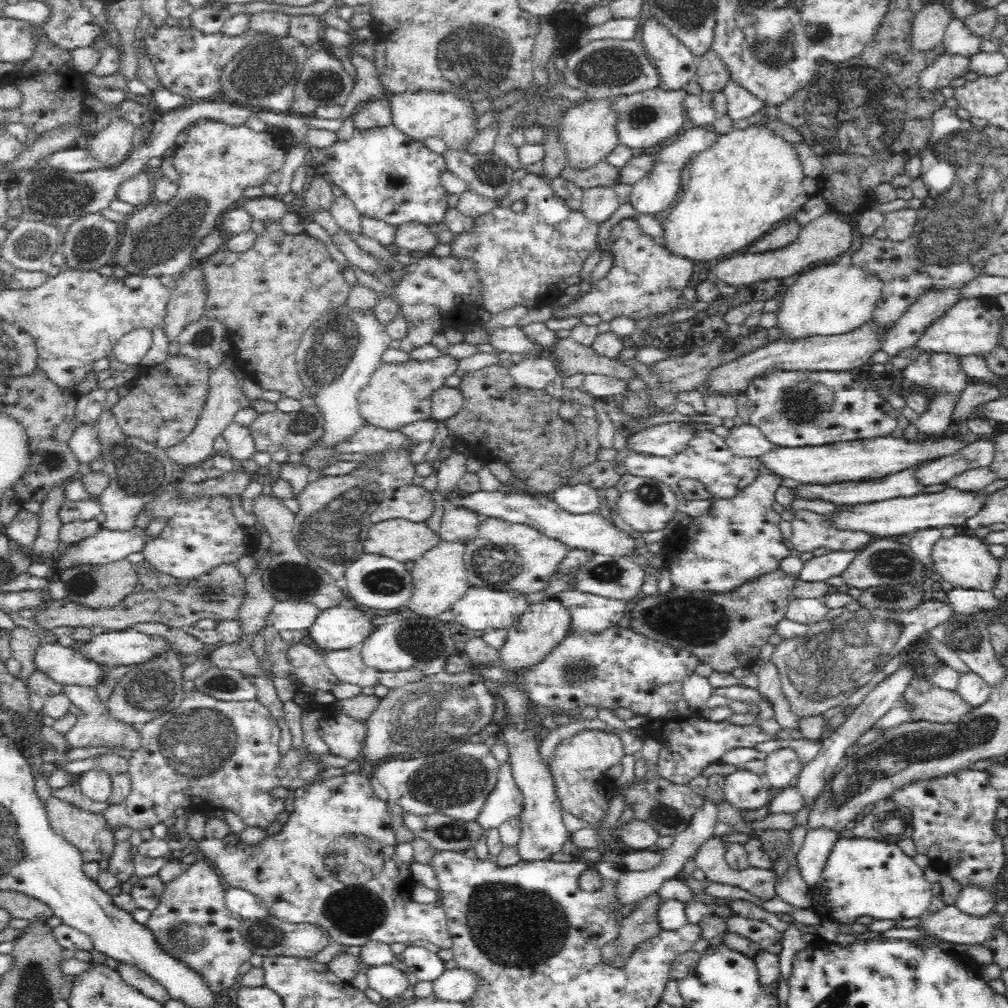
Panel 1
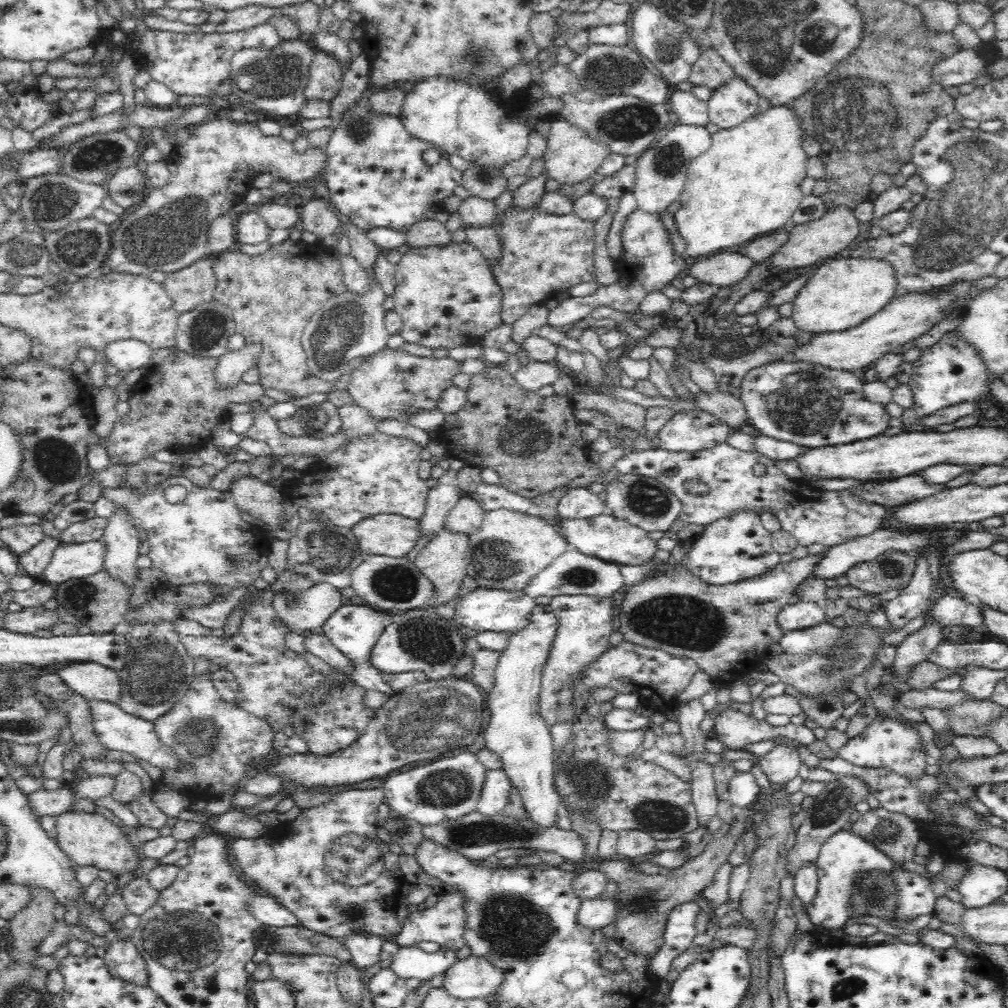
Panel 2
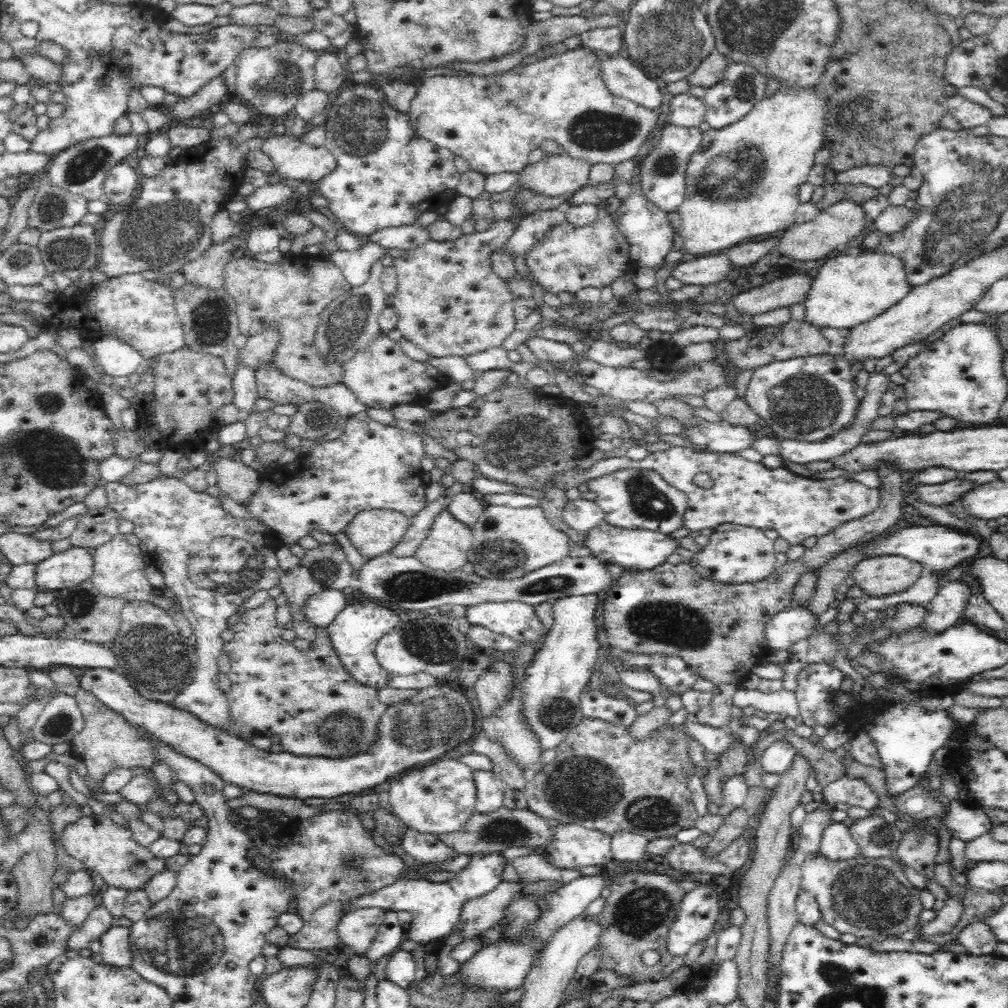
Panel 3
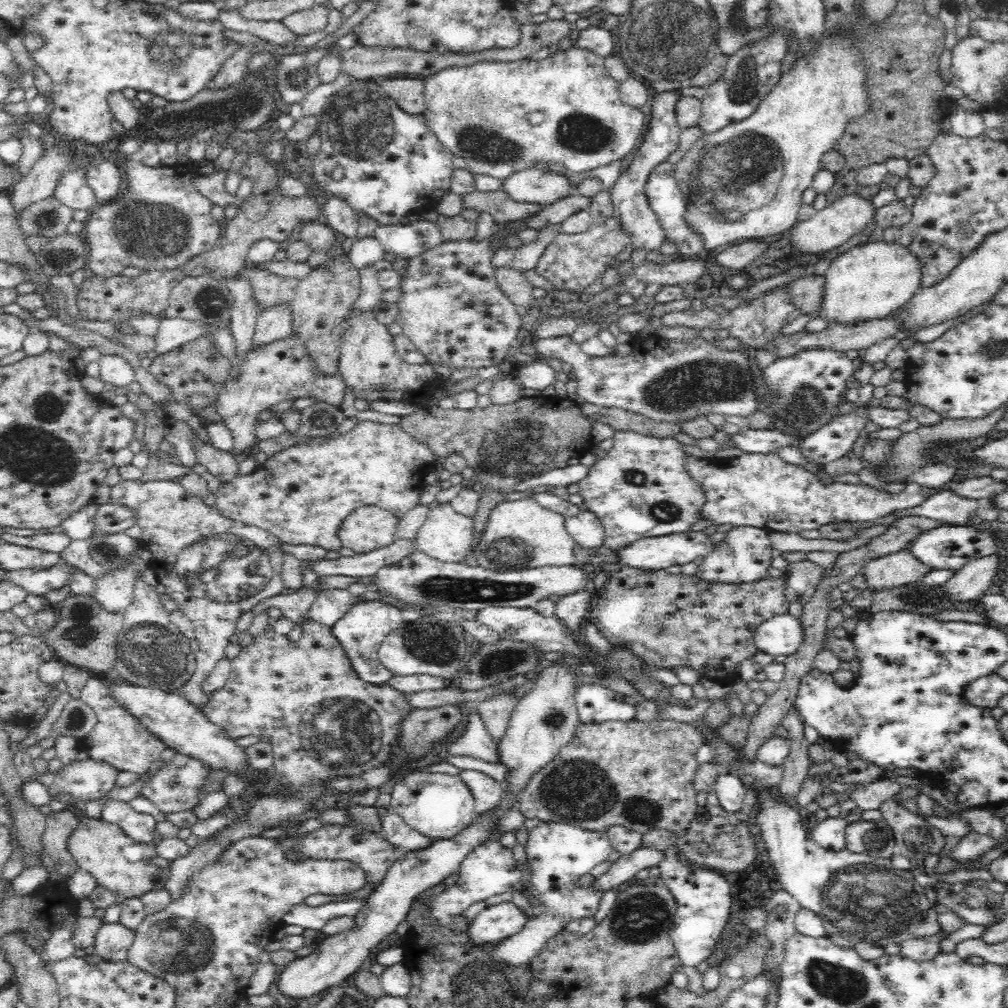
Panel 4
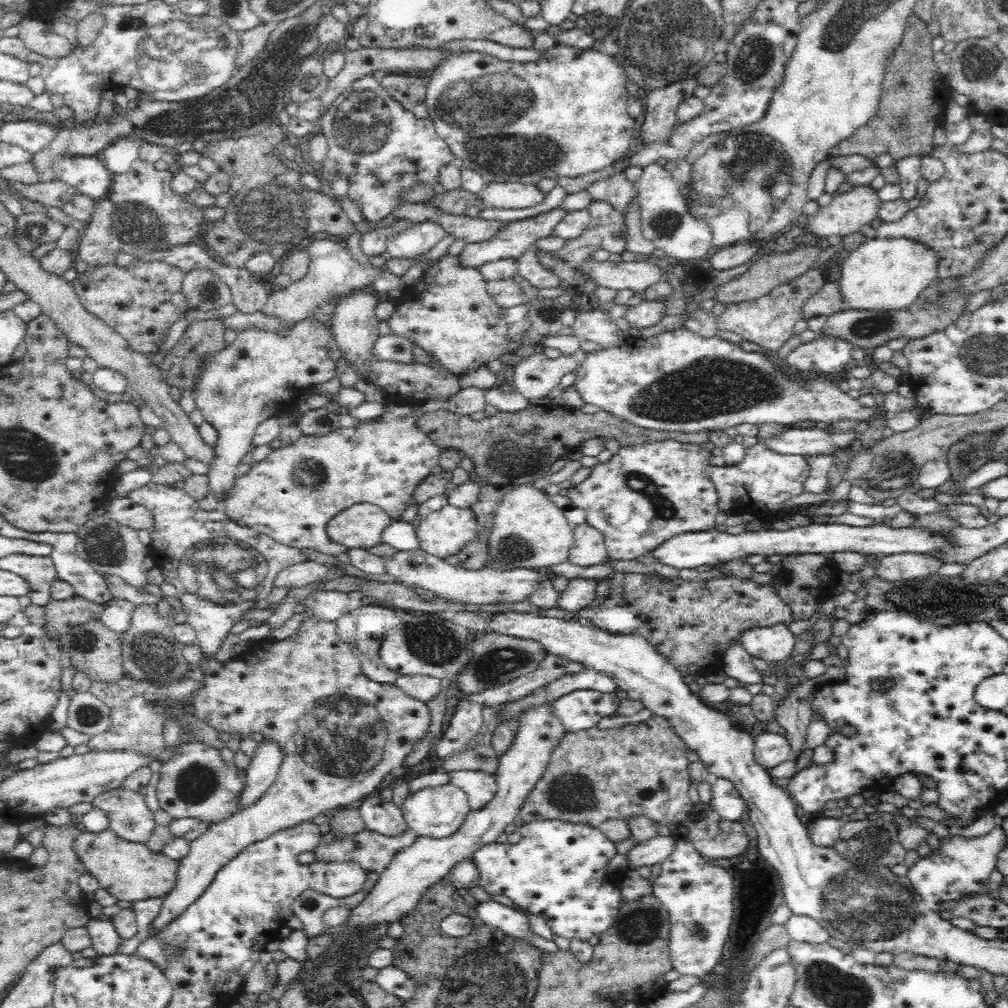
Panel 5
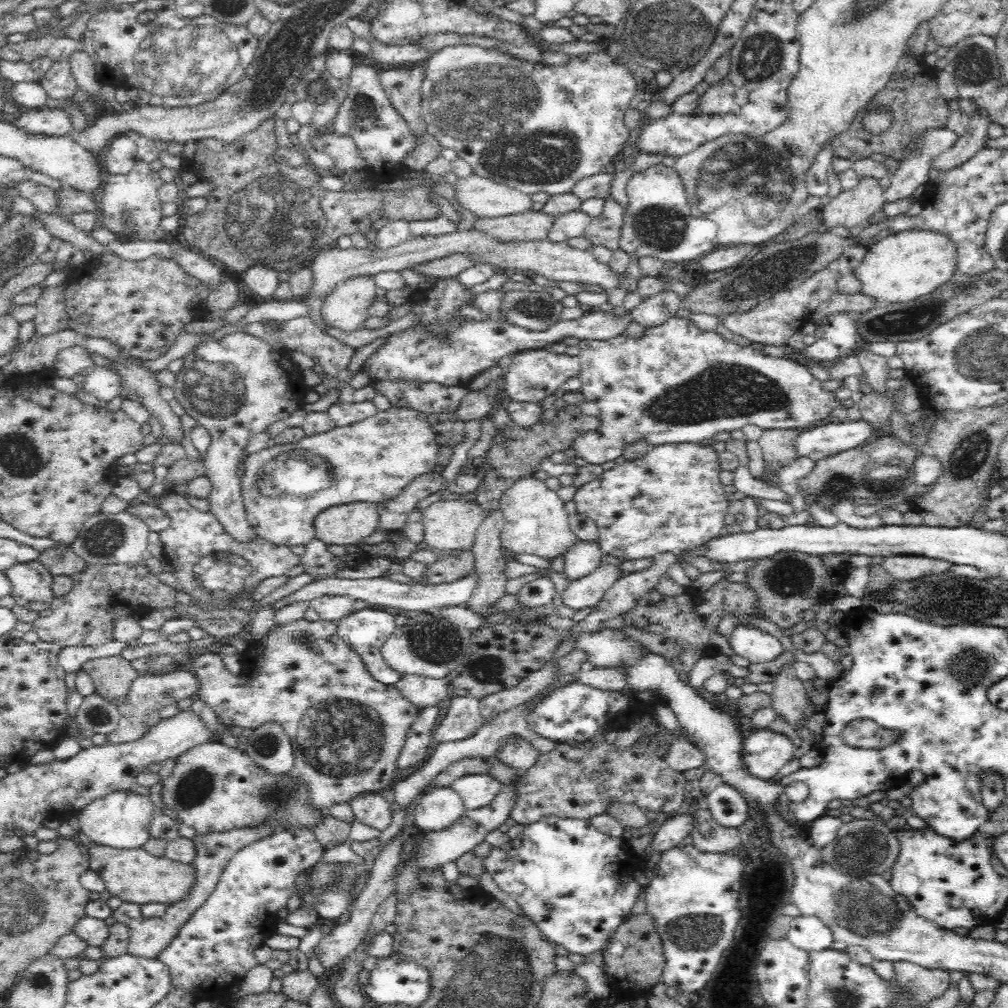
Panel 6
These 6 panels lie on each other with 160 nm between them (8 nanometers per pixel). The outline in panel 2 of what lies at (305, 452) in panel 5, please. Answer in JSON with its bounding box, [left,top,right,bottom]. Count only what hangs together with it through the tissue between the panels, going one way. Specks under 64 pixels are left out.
[282,432,430,528]

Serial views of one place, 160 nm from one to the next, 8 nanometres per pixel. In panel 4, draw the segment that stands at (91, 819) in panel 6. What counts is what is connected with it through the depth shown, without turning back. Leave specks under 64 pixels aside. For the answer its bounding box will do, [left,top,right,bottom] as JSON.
[100,800,156,844]

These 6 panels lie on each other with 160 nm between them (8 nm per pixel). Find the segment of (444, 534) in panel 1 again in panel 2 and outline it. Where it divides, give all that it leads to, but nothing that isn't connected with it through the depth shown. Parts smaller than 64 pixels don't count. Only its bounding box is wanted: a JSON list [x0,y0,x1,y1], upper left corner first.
[444,495,485,533]

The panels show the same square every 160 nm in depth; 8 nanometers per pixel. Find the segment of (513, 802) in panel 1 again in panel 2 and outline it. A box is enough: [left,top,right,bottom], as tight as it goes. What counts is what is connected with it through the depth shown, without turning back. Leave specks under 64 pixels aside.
[477,769,512,816]

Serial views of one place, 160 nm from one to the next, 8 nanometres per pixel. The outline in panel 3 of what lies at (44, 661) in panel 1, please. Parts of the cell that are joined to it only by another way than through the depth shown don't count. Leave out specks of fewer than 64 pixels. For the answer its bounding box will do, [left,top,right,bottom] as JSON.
[79,668,478,800]

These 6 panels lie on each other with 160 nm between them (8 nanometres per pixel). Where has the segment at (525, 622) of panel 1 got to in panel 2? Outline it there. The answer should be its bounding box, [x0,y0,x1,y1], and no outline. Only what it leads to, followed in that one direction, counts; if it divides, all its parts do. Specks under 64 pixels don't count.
[482,605,563,831]

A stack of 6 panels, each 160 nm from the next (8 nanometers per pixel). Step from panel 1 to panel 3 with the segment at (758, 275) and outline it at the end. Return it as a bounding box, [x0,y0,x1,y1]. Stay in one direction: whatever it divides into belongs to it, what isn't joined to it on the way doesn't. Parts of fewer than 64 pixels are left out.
[672,200,866,286]

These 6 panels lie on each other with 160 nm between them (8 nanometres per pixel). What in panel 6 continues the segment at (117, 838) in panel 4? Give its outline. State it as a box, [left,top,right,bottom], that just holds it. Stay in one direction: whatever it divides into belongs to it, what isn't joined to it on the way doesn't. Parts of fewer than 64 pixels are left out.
[87,842,194,907]

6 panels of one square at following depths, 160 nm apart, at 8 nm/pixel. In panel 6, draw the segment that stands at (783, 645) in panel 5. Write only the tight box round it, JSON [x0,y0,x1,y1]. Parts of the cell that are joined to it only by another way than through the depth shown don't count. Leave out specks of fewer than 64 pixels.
[727,625,782,664]

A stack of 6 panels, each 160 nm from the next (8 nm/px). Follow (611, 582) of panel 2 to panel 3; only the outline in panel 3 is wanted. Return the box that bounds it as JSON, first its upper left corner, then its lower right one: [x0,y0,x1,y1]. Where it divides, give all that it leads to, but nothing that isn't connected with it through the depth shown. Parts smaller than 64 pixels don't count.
[355,553,612,613]

